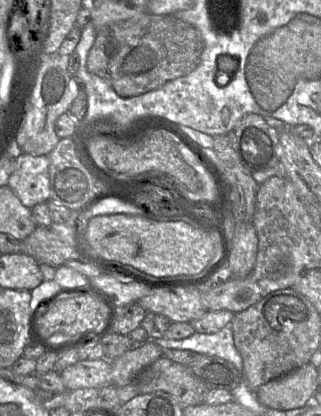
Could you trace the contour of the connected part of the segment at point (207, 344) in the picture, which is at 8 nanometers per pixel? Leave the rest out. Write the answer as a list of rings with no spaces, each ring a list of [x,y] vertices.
[[[231,323],[215,333],[195,332],[184,339],[150,338],[146,341],[133,341],[132,349],[140,347],[145,342],[154,342],[163,349],[191,350],[200,354],[214,355],[233,363],[243,372],[243,361],[235,347]]]

